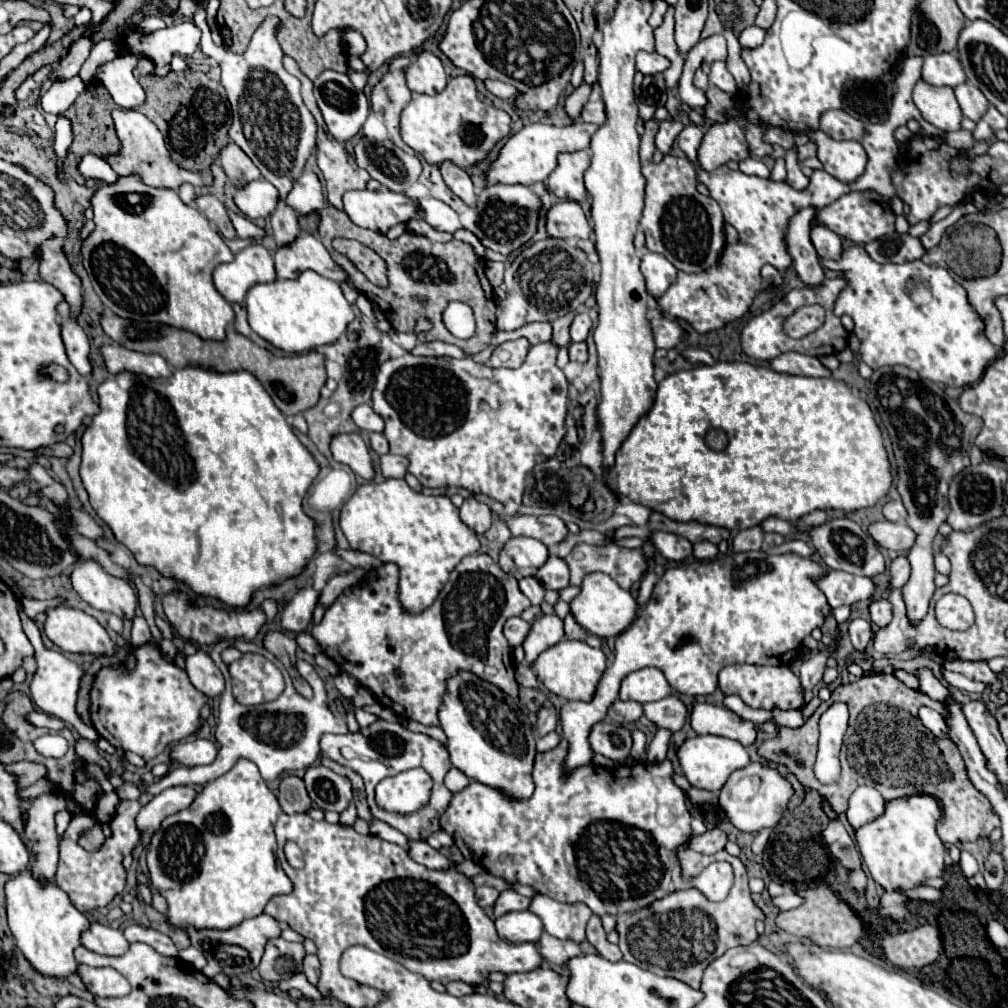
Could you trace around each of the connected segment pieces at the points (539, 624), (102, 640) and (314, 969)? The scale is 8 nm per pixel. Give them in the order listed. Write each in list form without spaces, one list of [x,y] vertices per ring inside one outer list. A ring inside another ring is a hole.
[[[540,615],[532,623],[532,629],[530,629],[526,641],[522,643],[524,653],[526,653],[524,655],[526,661],[532,665],[542,651],[546,651],[548,647],[556,645],[562,637],[564,637],[562,621],[556,615]]]
[[[60,605],[46,611],[48,619],[44,631],[48,639],[66,653],[90,653],[90,655],[114,655],[114,641],[106,629],[84,611]]]
[[[306,955],[304,957],[304,975],[306,979],[316,985],[318,983],[318,977],[320,977],[320,961],[316,955]]]

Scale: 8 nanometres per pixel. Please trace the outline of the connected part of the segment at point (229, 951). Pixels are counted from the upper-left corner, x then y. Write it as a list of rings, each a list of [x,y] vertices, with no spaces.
[[[258,915],[252,919],[244,919],[238,927],[226,929],[226,931],[188,931],[188,937],[192,941],[192,945],[204,953],[204,957],[208,959],[206,967],[202,969],[202,973],[208,979],[214,979],[218,973],[224,973],[228,977],[240,977],[240,975],[248,975],[254,967],[258,967],[262,955],[264,955],[264,947],[268,943],[268,939],[280,937],[280,927],[278,921],[268,917],[268,915]]]

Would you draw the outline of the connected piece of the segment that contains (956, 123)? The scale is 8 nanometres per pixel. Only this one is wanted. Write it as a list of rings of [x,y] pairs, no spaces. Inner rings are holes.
[[[920,79],[914,87],[914,103],[922,117],[940,131],[950,133],[962,127],[962,111],[950,87],[934,87]]]

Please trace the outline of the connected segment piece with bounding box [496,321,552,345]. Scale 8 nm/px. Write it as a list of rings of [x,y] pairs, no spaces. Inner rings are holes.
[[[528,323],[512,333],[496,333],[496,341],[498,343],[504,343],[504,341],[510,341],[510,339],[516,339],[516,337],[526,337],[532,345],[536,343],[542,343],[542,341],[550,341],[552,339],[552,325],[550,323]]]

